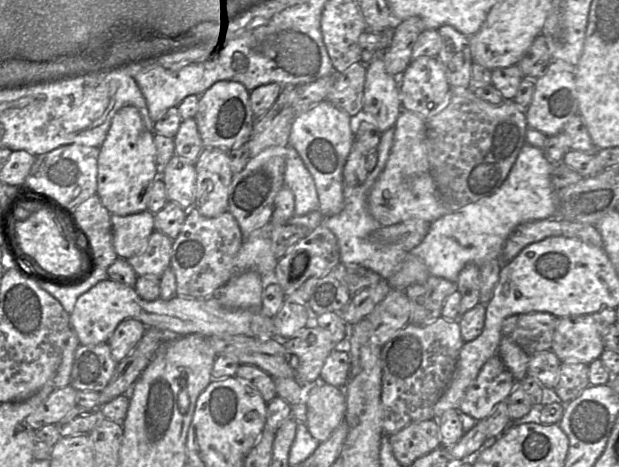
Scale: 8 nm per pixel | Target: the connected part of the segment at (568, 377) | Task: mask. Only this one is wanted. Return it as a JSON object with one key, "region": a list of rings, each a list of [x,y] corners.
{"region":[[[562,362],[559,380],[550,396],[563,404],[574,400],[590,385],[589,364]]]}

